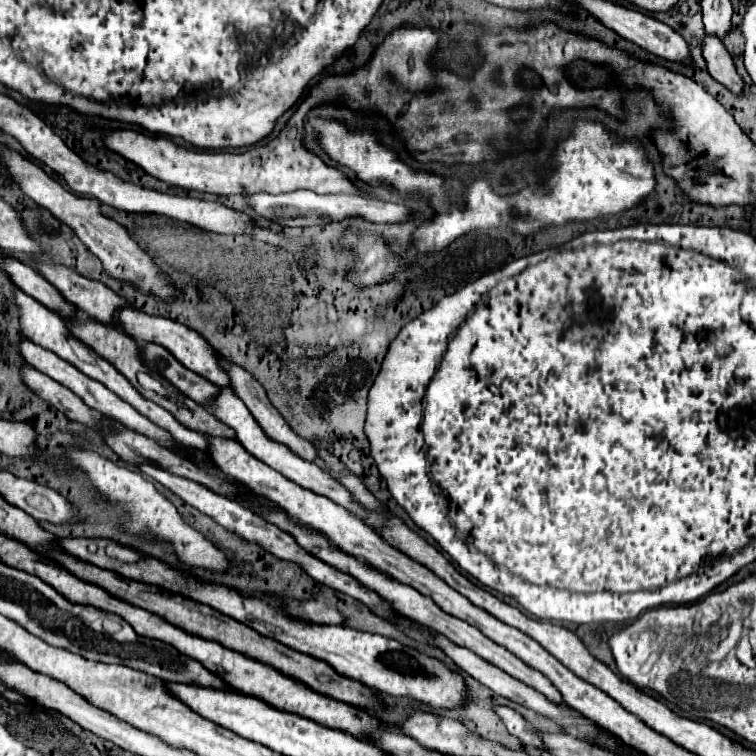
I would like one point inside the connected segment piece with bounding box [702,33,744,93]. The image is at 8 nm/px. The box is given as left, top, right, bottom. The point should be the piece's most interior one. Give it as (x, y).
(720, 64)

